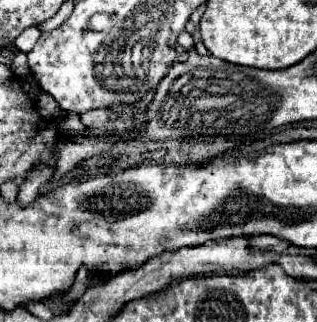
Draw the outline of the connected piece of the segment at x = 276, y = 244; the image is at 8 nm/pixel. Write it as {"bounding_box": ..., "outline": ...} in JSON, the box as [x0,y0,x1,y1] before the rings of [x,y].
{"bounding_box":[248,235,290,253],"outline":[[[256,235],[256,237],[248,239],[248,243],[252,249],[272,249],[276,253],[284,253],[290,247],[288,241],[284,241],[276,235]]]}

